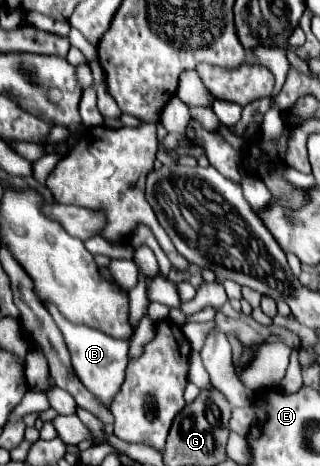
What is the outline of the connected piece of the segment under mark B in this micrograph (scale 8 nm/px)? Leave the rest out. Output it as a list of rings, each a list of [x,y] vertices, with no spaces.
[[[44,302],[44,308],[50,312],[56,326],[60,328],[60,332],[66,340],[66,346],[70,350],[70,356],[72,356],[72,366],[74,366],[78,378],[82,380],[82,384],[86,384],[86,388],[104,406],[110,406],[110,398],[114,398],[114,394],[118,394],[118,386],[122,386],[122,382],[124,382],[124,370],[128,364],[128,344],[130,342],[116,340],[100,330],[94,330],[88,326],[76,326],[72,322],[68,322],[52,302]]]

